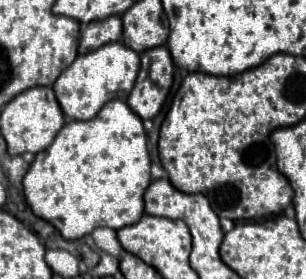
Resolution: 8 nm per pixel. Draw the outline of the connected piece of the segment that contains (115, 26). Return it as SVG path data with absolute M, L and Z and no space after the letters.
M110 16L104 20L94 20L87 24L81 31L78 53L86 54L96 50L104 44L122 40L122 22L120 16Z

